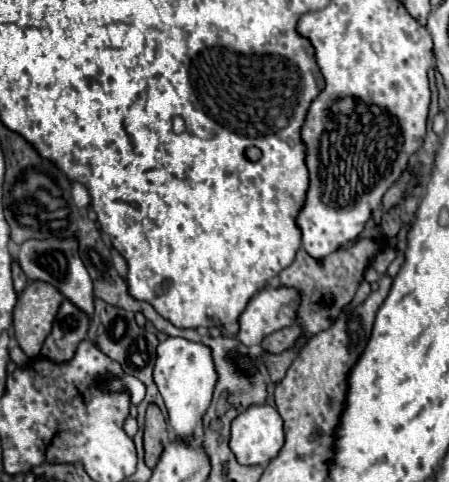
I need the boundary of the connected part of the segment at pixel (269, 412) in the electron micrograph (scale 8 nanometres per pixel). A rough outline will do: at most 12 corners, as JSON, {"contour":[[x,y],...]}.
{"contour":[[250,406],[232,422],[240,464],[268,464],[284,444],[274,406]]}

